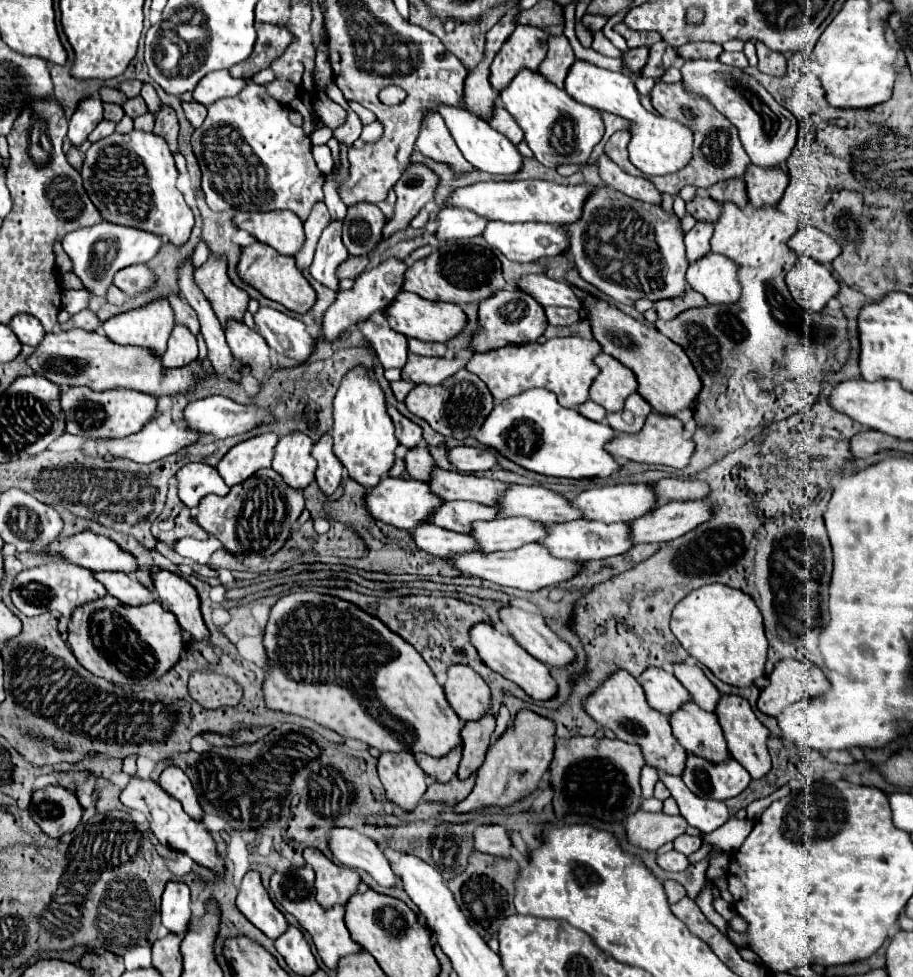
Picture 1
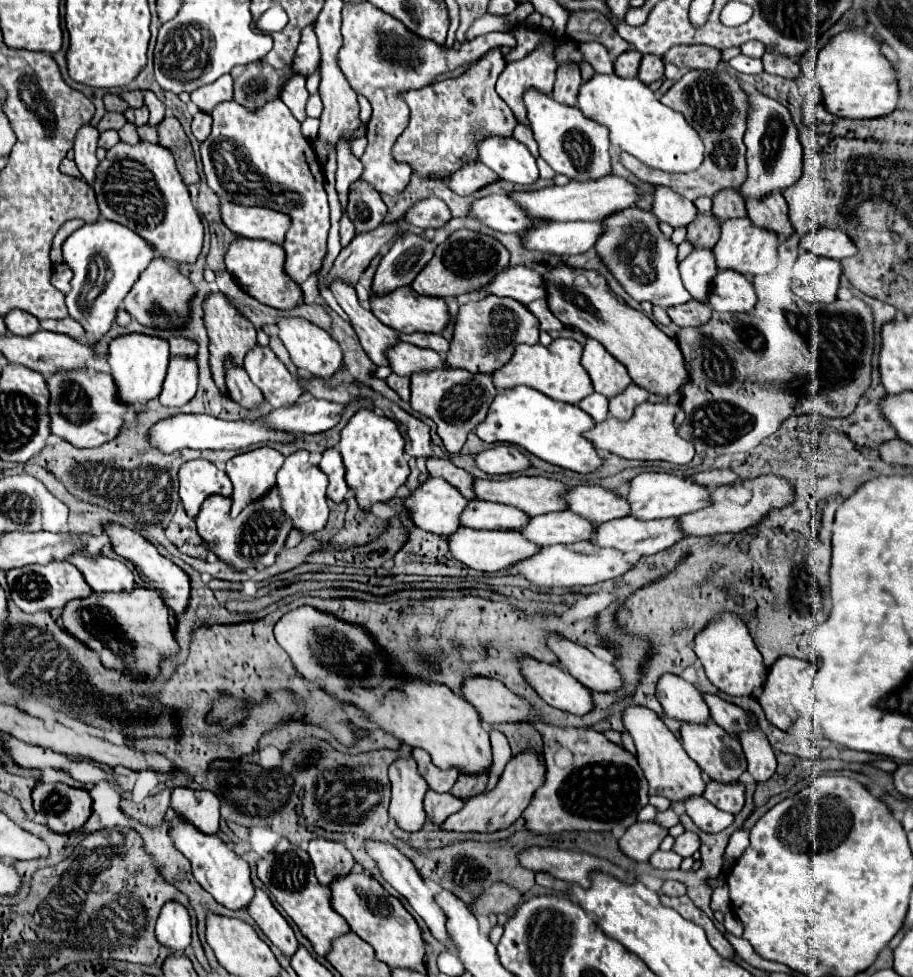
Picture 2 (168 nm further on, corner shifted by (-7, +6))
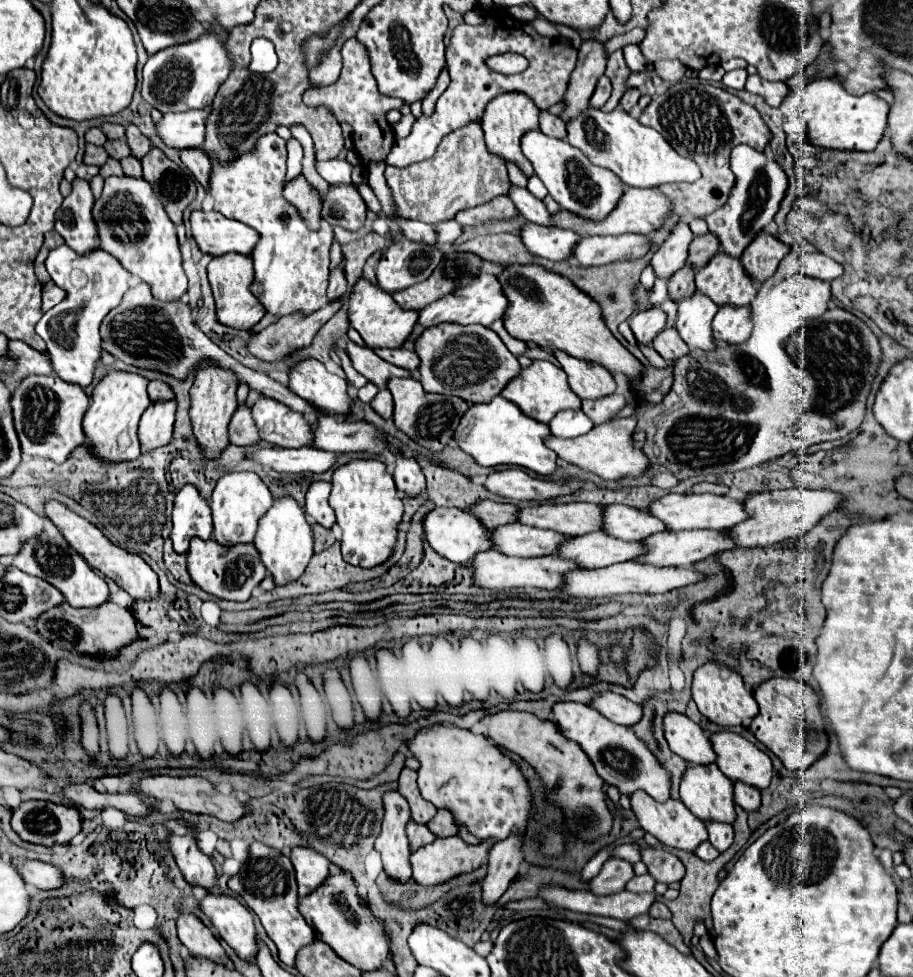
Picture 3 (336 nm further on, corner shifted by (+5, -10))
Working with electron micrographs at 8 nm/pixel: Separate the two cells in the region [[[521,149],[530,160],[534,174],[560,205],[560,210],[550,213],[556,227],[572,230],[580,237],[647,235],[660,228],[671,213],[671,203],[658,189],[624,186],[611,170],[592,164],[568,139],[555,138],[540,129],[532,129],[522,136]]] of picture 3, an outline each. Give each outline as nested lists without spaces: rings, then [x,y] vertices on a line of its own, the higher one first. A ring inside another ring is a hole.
[[[532,129],[522,136],[521,149],[526,159],[530,160],[534,174],[542,180],[560,209],[575,212],[591,220],[603,220],[622,197],[624,184],[618,176],[607,168],[592,164],[568,139],[555,138],[540,129]]]
[[[624,186],[622,197],[617,201],[616,207],[603,220],[591,220],[591,218],[584,218],[575,212],[563,209],[557,210],[556,213],[550,213],[550,218],[556,227],[572,230],[572,232],[579,234],[580,237],[623,234],[647,235],[660,228],[670,213],[671,203],[658,189]]]

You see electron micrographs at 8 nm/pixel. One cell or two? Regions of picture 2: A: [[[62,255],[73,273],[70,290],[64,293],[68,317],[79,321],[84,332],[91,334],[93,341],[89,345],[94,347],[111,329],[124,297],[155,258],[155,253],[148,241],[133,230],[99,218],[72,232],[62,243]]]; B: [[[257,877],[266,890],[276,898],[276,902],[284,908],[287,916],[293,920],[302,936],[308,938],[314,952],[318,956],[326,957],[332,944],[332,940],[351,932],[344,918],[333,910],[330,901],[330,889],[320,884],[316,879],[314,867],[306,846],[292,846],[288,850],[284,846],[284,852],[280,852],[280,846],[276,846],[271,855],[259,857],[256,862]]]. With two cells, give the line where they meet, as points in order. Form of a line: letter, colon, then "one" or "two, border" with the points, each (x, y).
A: one
B: one

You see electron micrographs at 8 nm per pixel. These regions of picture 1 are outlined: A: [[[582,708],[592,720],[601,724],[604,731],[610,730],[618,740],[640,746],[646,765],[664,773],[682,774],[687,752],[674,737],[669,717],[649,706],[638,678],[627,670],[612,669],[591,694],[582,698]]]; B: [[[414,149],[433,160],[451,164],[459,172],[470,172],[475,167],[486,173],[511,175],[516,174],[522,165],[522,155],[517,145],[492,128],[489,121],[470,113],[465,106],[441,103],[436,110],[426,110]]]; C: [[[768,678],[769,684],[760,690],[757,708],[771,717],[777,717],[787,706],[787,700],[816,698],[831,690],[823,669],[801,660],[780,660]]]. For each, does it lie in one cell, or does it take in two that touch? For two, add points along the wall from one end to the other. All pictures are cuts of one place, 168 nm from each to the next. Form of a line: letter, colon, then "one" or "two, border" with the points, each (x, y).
A: one
B: two, border (436, 110), (446, 125), (456, 147), (464, 159), (472, 166)
C: one

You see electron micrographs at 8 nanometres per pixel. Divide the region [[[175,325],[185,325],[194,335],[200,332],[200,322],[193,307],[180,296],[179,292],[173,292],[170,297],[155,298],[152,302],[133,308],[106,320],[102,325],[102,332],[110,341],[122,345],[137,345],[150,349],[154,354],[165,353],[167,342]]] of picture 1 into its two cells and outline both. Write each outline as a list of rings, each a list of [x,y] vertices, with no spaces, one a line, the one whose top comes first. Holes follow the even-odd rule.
[[[173,292],[168,297],[169,303],[174,310],[175,324],[185,325],[194,335],[200,332],[200,322],[198,322],[197,314],[194,313],[193,307],[180,296],[179,292]]]
[[[166,296],[155,298],[152,302],[133,308],[106,320],[102,325],[102,332],[110,341],[122,345],[137,345],[150,349],[154,354],[165,353],[167,342],[173,328],[175,327],[174,310]]]

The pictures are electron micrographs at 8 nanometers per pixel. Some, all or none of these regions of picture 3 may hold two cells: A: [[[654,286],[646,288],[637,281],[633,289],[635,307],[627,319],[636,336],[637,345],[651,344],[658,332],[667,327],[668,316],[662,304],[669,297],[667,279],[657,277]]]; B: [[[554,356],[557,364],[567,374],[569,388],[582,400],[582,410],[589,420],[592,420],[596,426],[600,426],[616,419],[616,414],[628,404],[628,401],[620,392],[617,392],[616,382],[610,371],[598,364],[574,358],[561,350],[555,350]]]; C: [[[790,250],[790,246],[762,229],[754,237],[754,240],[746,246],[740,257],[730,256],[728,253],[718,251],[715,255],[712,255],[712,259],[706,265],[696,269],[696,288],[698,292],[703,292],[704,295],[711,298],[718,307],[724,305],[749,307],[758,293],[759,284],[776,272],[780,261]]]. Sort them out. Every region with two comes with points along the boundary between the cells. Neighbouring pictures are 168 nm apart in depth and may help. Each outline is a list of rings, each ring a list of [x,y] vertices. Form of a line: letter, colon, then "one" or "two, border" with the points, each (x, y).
A: two, border (652, 289), (645, 305), (647, 307), (650, 305), (660, 306)
B: two, border (617, 392), (595, 399), (587, 398), (582, 400)
C: two, border (739, 257), (741, 264), (749, 275), (759, 283)

